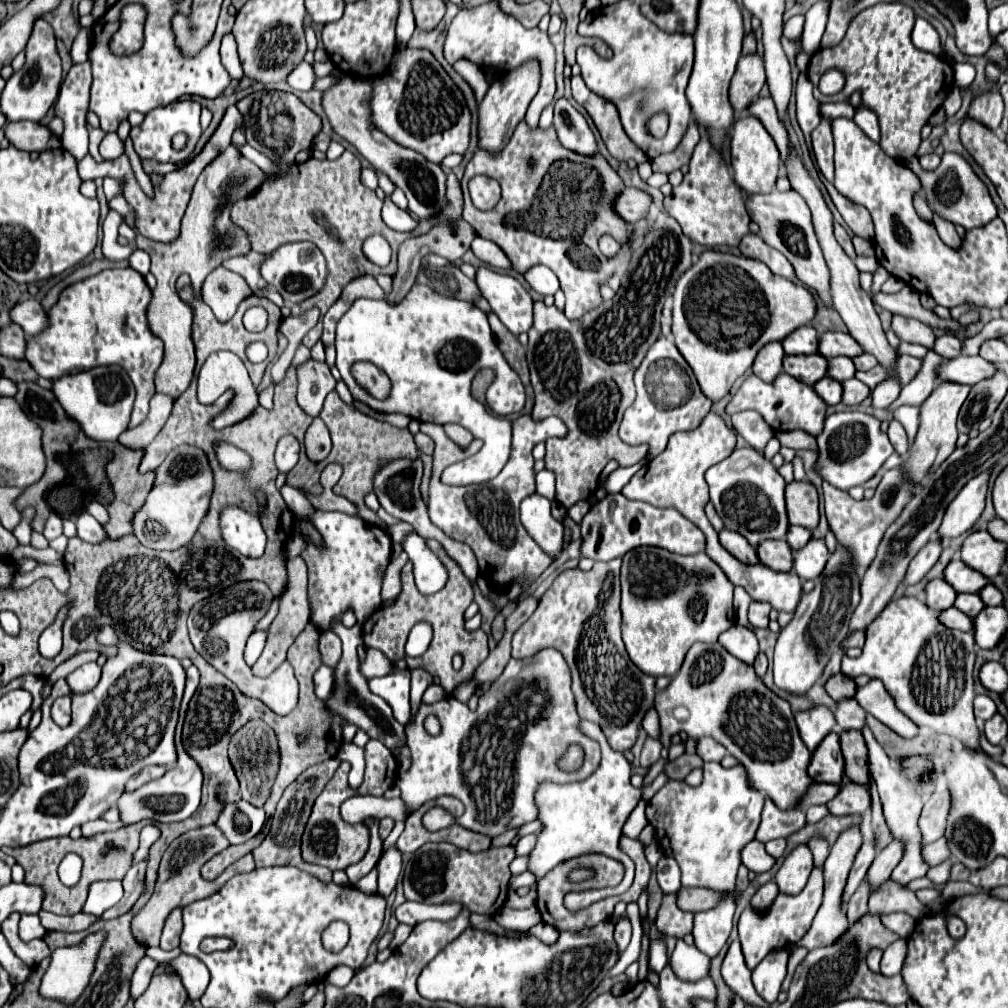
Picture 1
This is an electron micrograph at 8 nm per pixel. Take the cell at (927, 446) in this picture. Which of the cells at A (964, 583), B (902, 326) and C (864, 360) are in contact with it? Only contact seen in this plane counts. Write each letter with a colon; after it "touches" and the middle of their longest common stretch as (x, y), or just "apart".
A: apart
B: apart
C: apart

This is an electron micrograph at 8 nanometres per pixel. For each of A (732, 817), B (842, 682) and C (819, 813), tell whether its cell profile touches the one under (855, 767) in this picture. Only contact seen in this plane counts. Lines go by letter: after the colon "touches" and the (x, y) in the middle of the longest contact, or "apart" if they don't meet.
A: apart
B: apart
C: apart

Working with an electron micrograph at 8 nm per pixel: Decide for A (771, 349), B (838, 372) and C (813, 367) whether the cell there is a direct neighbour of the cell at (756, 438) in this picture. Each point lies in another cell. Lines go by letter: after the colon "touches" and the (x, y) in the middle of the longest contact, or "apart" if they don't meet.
A: apart
B: apart
C: apart

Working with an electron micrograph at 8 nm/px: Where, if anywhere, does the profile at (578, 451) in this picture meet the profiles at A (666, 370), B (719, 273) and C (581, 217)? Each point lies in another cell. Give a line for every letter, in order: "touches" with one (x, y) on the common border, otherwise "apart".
A: touches (632, 404)
B: touches (678, 279)
C: touches (581, 316)

